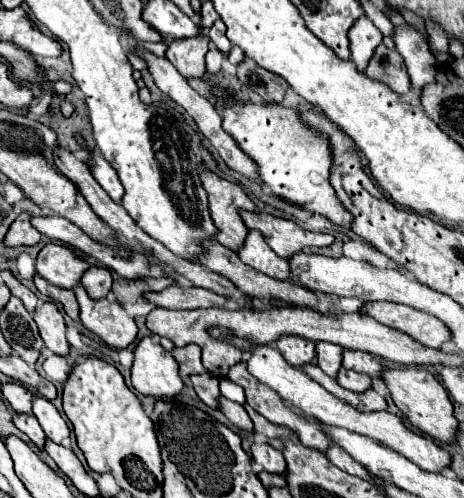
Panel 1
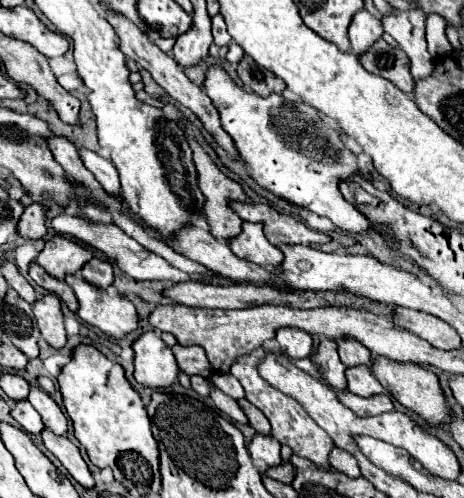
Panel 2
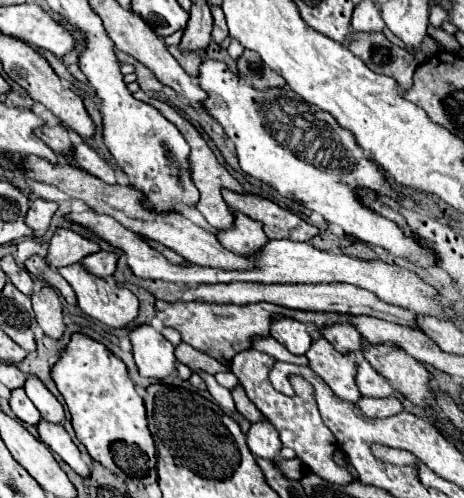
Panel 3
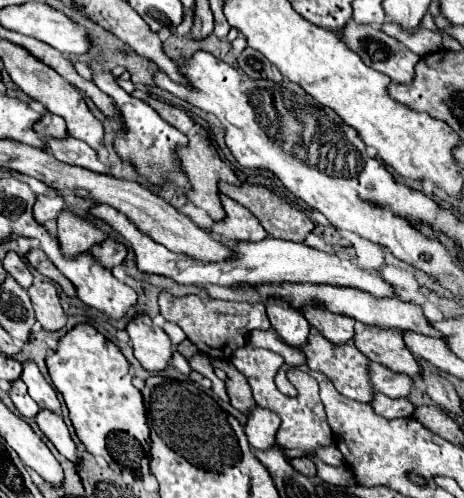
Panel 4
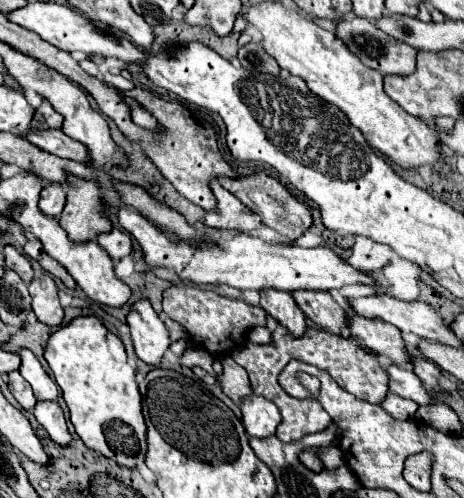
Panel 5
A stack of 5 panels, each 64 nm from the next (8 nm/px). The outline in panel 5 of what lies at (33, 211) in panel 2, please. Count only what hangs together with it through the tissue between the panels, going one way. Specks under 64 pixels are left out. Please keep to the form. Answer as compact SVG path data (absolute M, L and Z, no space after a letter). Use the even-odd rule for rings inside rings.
M46 184L46 188L40 192L40 212L44 216L60 216L64 204L66 204L66 194L62 186Z

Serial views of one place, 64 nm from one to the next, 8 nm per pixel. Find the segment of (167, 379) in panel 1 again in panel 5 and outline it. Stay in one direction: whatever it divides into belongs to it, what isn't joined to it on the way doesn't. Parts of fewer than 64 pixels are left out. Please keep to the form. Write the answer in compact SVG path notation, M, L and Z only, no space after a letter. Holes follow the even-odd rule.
M148 300L136 302L126 322L130 326L130 336L134 342L136 356L148 366L158 368L166 350L170 348L170 338L166 326L160 322L150 302Z

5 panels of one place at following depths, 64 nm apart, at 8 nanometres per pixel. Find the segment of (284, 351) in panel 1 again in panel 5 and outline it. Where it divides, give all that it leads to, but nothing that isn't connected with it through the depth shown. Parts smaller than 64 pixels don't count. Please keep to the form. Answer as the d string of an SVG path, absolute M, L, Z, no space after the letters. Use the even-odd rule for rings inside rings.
M264 288L262 290L262 298L260 298L260 306L272 318L276 318L278 324L284 326L290 336L294 336L294 338L302 338L304 336L304 332L306 332L306 318L300 312L300 308L294 302L290 292Z

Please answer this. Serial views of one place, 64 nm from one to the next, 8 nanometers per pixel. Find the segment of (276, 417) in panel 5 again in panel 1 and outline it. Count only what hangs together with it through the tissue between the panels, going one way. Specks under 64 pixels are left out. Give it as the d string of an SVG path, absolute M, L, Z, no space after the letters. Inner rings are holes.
M252 444L252 458L268 474L278 474L278 476L286 474L286 460L284 460L282 452L270 448L268 444Z

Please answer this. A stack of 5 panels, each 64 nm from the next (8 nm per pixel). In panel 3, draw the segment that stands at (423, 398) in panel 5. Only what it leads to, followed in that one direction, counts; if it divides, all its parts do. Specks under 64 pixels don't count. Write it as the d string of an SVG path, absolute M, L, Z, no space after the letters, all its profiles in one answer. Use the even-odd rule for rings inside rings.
M358 356L356 360L356 386L360 390L362 396L374 396L374 398L382 398L382 396L390 396L394 394L392 392L392 386L374 372L374 368L362 358Z

